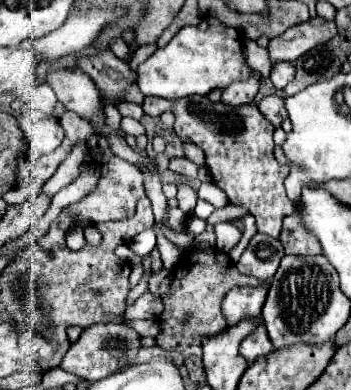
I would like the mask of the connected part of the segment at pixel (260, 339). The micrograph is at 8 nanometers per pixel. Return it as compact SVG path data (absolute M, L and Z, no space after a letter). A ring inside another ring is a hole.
M259 325L251 335L247 335L243 341L241 341L241 347L239 347L239 353L245 357L245 361L251 365L255 363L259 357L265 357L273 351L273 345L269 341L269 335L267 335L267 329L265 325Z

